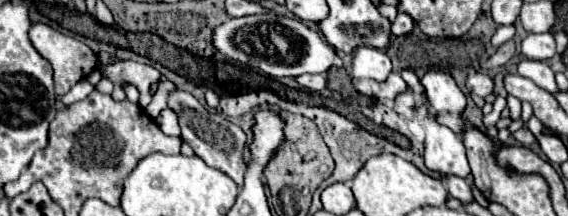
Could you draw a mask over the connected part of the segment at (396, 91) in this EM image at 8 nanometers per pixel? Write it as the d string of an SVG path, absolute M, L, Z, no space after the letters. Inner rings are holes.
M391 73L383 83L379 83L379 81L369 81L369 85L371 85L371 93L373 93L373 97L377 99L377 101L393 101L393 99L397 99L397 95L401 95L401 91L405 91L405 87L407 87L407 83L401 79L401 75L397 75L397 73Z

